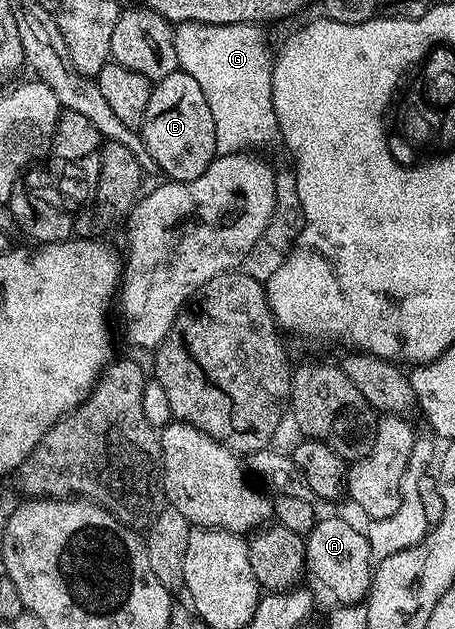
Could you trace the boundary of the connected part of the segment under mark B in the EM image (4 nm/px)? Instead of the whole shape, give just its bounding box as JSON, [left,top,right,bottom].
[140,70,219,180]

